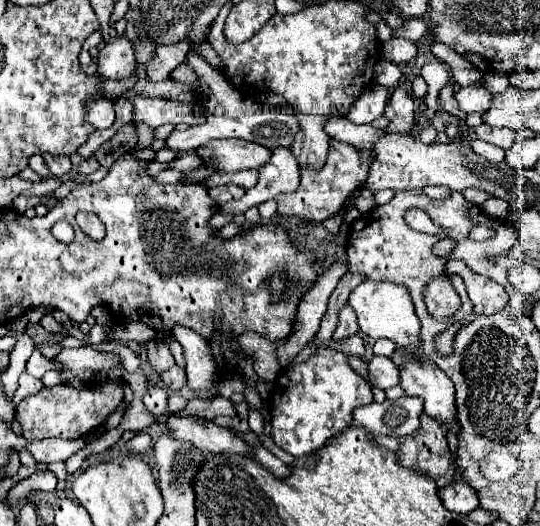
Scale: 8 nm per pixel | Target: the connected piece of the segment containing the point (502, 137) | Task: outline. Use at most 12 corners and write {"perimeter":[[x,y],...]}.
{"perimeter":[[476,128],[476,136],[494,146],[508,150],[516,142],[510,128]]}

